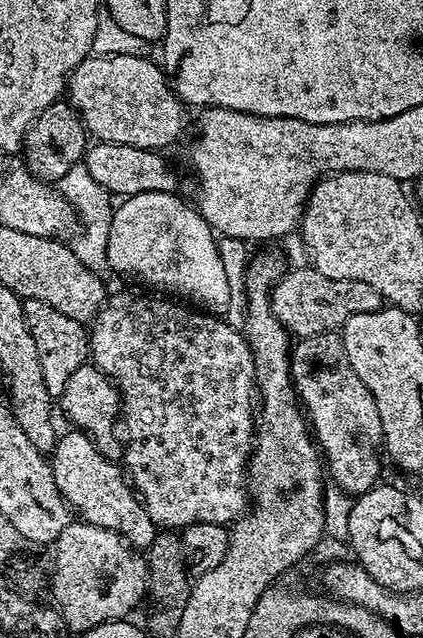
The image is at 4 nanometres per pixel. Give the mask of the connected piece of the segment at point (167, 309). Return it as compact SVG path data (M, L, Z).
M112 292L103 302L98 313L95 314L95 320L89 325L90 364L100 369L106 377L111 378L115 383L115 388L119 391L121 433L125 438L125 448L121 458L122 468L129 478L132 490L137 494L149 519L156 527L162 527L167 531L182 531L188 525L197 523L217 523L230 526L243 516L249 505L249 493L245 488L245 470L248 468L249 454L253 448L251 397L253 401L253 394L257 389L255 362L251 360L251 350L247 348L244 336L218 316L196 311L191 307L184 307L171 299L160 299L155 295L143 296L147 297L138 297L135 293Z

